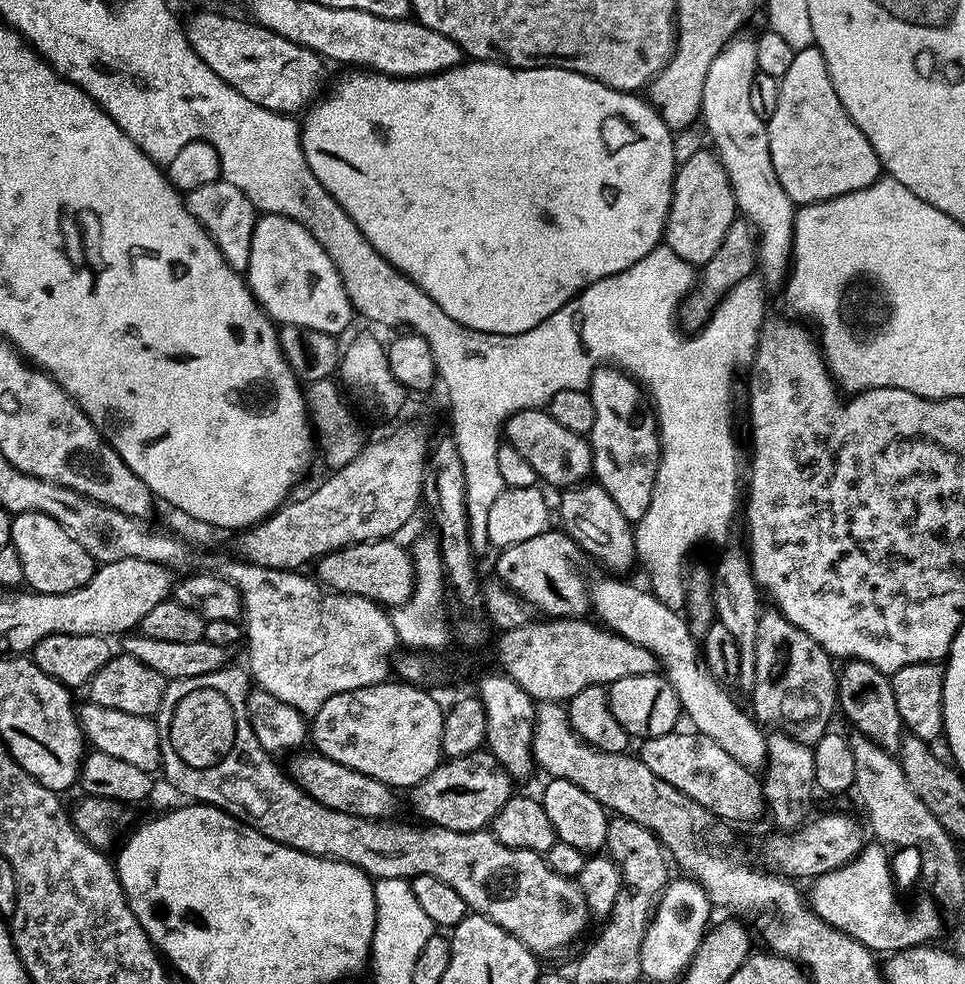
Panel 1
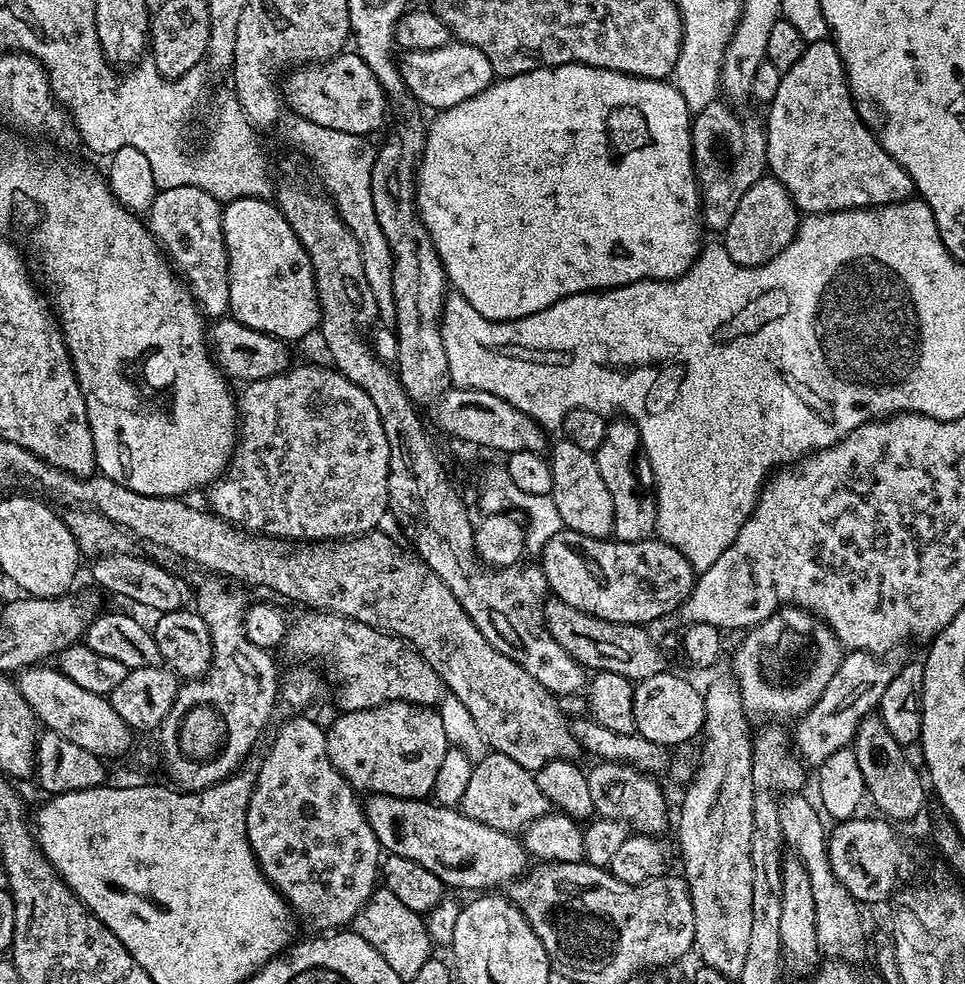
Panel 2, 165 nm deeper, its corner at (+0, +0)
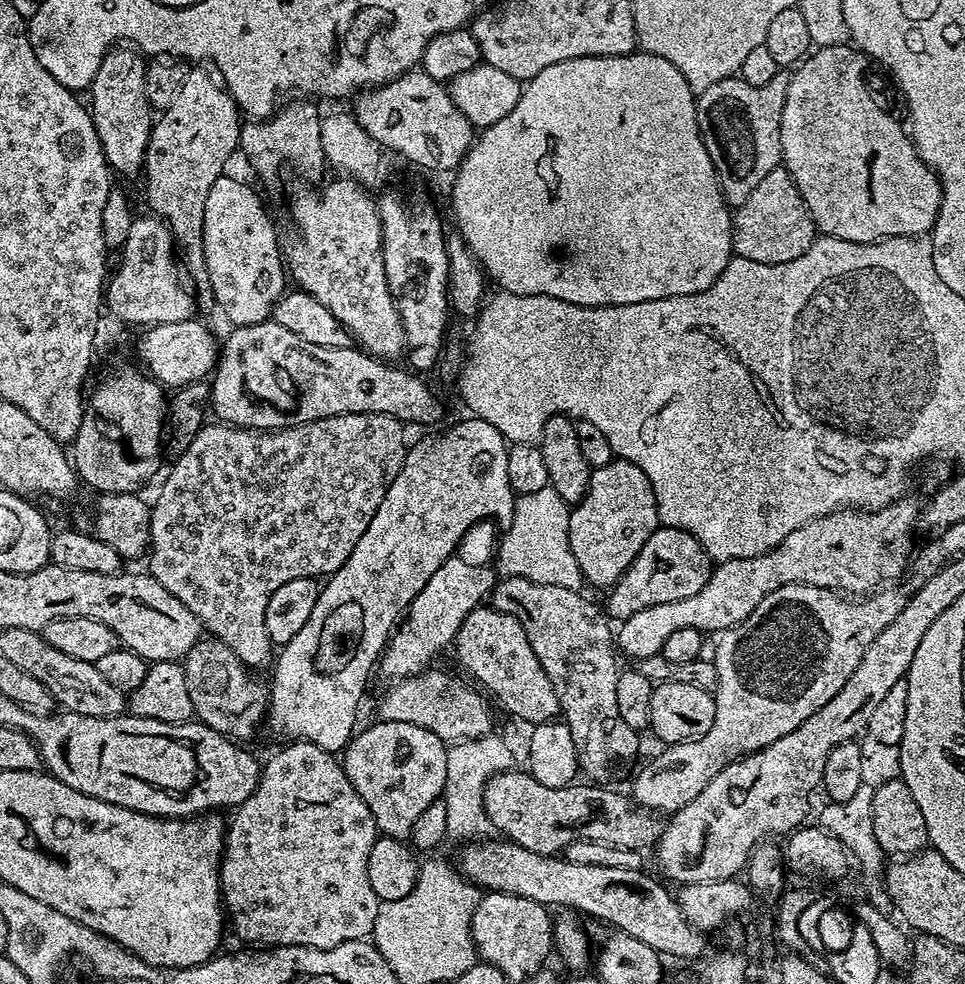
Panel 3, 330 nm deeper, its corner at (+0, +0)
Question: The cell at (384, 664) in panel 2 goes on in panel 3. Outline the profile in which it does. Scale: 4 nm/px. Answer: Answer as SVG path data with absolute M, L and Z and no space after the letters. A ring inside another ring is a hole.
M436 666L429 667L416 676L395 681L389 687L392 689L380 700L379 719L422 726L438 734L438 738L445 742L473 740L489 735L493 731L489 701L471 683L468 684L455 680L448 672L439 672Z

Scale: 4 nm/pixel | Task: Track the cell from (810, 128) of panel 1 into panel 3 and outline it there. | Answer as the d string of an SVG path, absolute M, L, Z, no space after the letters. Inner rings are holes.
M851 43L839 44L838 46L826 46L816 48L811 54L804 57L799 64L795 65L791 73L788 85L786 86L786 102L782 106L782 126L780 127L780 158L782 166L794 178L798 186L798 194L806 202L810 210L812 220L816 223L817 229L825 236L842 238L848 242L859 244L872 244L875 240L885 240L888 236L920 236L931 233L938 218L940 209L940 179L936 172L920 155L912 137L904 128L872 97L868 84L864 81L864 71L870 67L870 61L859 48Z

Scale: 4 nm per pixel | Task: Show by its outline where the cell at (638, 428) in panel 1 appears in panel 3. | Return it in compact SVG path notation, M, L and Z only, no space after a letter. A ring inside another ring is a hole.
M614 458L606 466L592 469L588 493L570 511L570 550L574 550L585 581L596 588L611 589L659 524L650 478L637 464Z

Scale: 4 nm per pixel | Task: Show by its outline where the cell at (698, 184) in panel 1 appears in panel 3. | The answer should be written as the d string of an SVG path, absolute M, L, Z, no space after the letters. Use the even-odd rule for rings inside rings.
M784 70L770 78L766 86L750 86L745 80L729 78L714 82L714 86L696 96L698 130L729 205L746 202L750 190L754 190L770 170L781 167L780 127L789 79L789 73Z

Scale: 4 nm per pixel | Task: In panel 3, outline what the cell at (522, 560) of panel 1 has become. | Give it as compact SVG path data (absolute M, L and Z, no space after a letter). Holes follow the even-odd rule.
M657 527L638 550L634 562L620 576L620 581L607 593L606 612L613 621L623 622L630 614L646 610L646 606L662 606L662 602L678 602L698 594L710 578L714 561L704 548L686 530Z

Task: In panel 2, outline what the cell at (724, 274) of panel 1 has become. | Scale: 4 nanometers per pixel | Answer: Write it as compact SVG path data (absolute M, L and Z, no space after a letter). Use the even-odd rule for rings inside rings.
M765 174L760 177L746 194L742 194L742 202L738 202L738 210L734 210L734 218L730 218L730 226L722 233L722 243L726 254L736 264L744 268L757 268L774 259L796 237L802 216L795 202L790 198L786 186L778 182L776 177Z

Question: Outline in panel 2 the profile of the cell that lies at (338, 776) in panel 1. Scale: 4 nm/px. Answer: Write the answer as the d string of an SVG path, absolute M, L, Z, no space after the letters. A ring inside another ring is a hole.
M386 794L369 795L363 806L370 830L387 855L410 858L410 862L426 866L449 889L496 890L499 884L507 886L523 876L530 867L528 852L513 833L482 826L456 808L444 808L428 798L411 800Z

